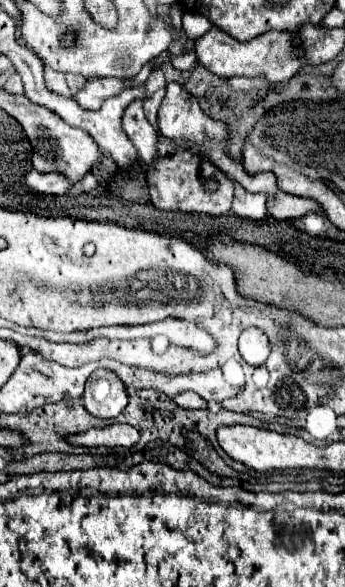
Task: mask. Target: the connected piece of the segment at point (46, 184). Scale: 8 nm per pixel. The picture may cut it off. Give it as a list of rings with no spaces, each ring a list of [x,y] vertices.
[[[34,169],[22,177],[22,185],[40,195],[64,195],[70,189],[60,173],[38,173]]]

